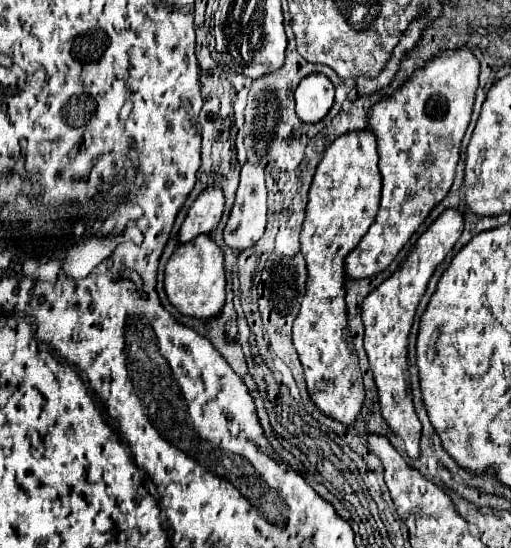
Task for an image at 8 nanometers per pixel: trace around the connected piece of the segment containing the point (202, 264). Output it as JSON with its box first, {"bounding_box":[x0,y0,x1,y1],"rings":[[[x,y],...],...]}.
{"bounding_box":[164,235,224,317],"rings":[[[198,235],[194,241],[180,243],[166,263],[164,271],[164,291],[168,301],[182,313],[190,317],[214,317],[224,303],[224,255],[220,247],[208,237]]]}

